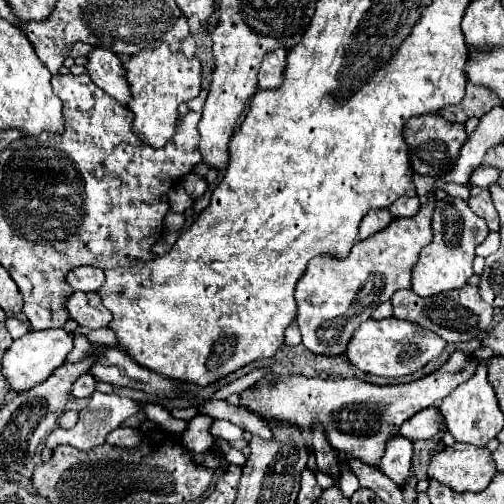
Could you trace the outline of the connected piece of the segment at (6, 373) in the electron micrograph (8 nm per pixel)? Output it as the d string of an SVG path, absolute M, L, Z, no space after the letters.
M45 329L45 331L29 331L21 339L15 339L13 345L5 351L1 361L3 377L9 383L9 389L15 393L23 393L45 381L57 367L65 363L67 353L73 349L73 339L63 329Z

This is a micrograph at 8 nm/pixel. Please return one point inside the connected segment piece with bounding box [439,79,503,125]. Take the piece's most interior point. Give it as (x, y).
(478, 100)

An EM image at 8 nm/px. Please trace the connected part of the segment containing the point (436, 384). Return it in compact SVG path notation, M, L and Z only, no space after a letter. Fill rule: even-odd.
M453 351L451 357L433 373L423 379L399 385L373 385L359 379L307 379L303 375L293 375L277 381L275 385L263 383L261 387L253 387L241 393L241 405L263 415L265 419L277 419L279 423L295 423L301 429L311 429L315 421L325 427L327 441L337 451L351 455L371 467L377 467L383 457L385 445L391 435L397 435L403 421L427 409L431 405L439 405L455 387L471 379L477 369L477 361L473 353Z

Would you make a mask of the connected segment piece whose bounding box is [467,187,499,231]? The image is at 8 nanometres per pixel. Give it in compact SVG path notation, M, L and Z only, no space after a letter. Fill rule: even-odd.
M471 187L471 197L467 203L475 215L479 215L487 221L489 231L499 231L499 215L491 203L491 193L487 189Z

